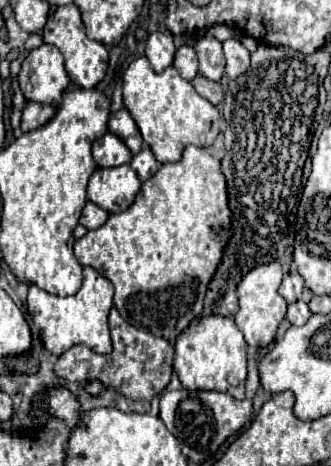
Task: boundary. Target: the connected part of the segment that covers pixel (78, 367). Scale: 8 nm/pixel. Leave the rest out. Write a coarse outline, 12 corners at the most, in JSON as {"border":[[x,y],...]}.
{"border":[[110,312],[114,350],[78,344],[54,372],[100,380],[132,400],[158,396],[172,344]]}

